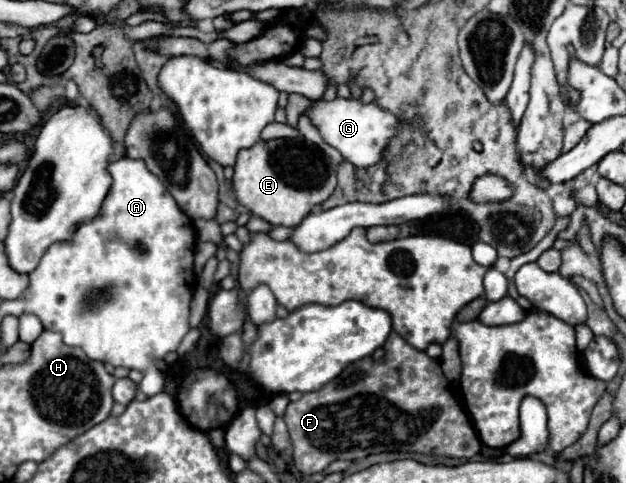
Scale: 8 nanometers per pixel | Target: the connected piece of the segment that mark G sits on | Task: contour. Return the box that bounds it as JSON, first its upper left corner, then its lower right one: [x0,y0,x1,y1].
[304,95,414,169]

